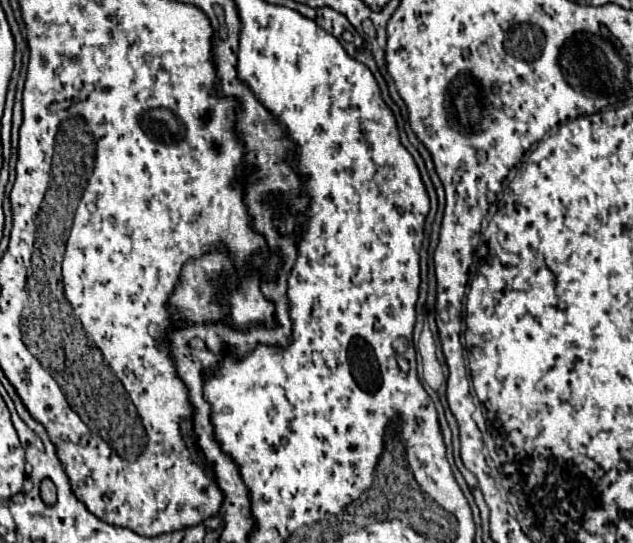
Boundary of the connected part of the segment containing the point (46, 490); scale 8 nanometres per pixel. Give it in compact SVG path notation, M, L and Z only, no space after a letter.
M44 480L40 484L40 496L42 496L44 504L48 504L48 506L56 504L56 488L54 488L54 484L50 480Z

